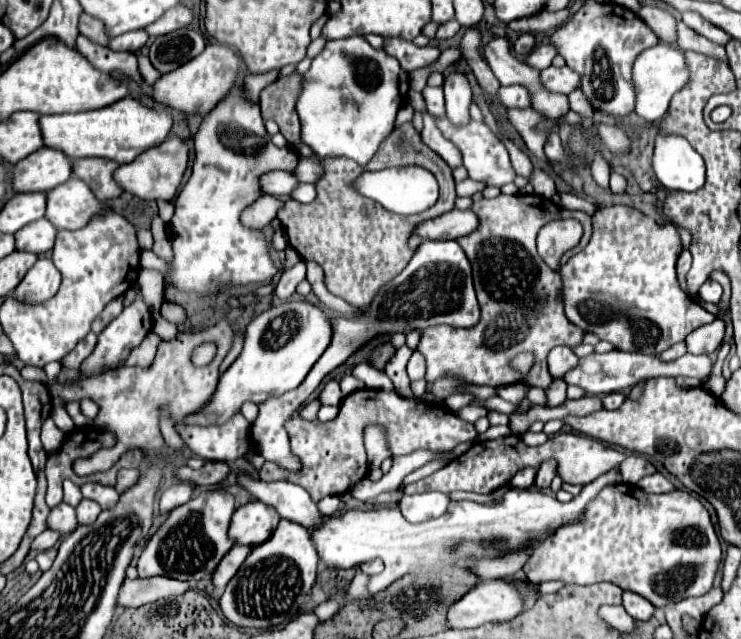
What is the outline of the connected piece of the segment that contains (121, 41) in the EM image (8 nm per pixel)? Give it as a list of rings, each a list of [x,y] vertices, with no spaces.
[[[138,30],[138,32],[126,32],[118,38],[112,38],[108,48],[112,50],[128,50],[128,52],[138,52],[146,42],[148,42],[148,32]]]

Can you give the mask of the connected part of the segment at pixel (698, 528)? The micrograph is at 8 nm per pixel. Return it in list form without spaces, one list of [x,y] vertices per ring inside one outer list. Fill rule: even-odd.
[[[616,484],[592,500],[582,522],[562,528],[548,544],[536,548],[524,572],[534,584],[548,580],[580,586],[612,582],[630,590],[622,596],[626,612],[634,620],[650,620],[656,608],[710,592],[720,560],[720,540],[698,498],[684,490],[646,494],[636,486]]]

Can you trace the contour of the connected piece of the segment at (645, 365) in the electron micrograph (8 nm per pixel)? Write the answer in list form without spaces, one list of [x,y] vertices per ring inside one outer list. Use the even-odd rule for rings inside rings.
[[[612,350],[606,354],[592,354],[588,358],[582,358],[580,364],[576,368],[572,368],[570,372],[566,372],[564,382],[566,384],[574,384],[586,390],[588,396],[600,396],[600,394],[610,394],[610,392],[622,392],[632,388],[634,384],[648,380],[648,378],[658,378],[658,376],[694,376],[694,378],[704,378],[710,376],[712,370],[712,362],[708,356],[694,356],[694,354],[684,354],[678,360],[672,362],[662,362],[658,356],[648,356],[648,354],[638,354],[638,352],[620,352],[620,350]],[[592,358],[594,362],[588,364],[586,360]]]

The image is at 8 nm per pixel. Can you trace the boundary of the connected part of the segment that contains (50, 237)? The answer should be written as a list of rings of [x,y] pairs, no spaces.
[[[36,220],[36,224],[28,224],[28,228],[22,228],[16,236],[16,250],[26,250],[34,254],[44,254],[52,250],[56,228],[50,220]]]

